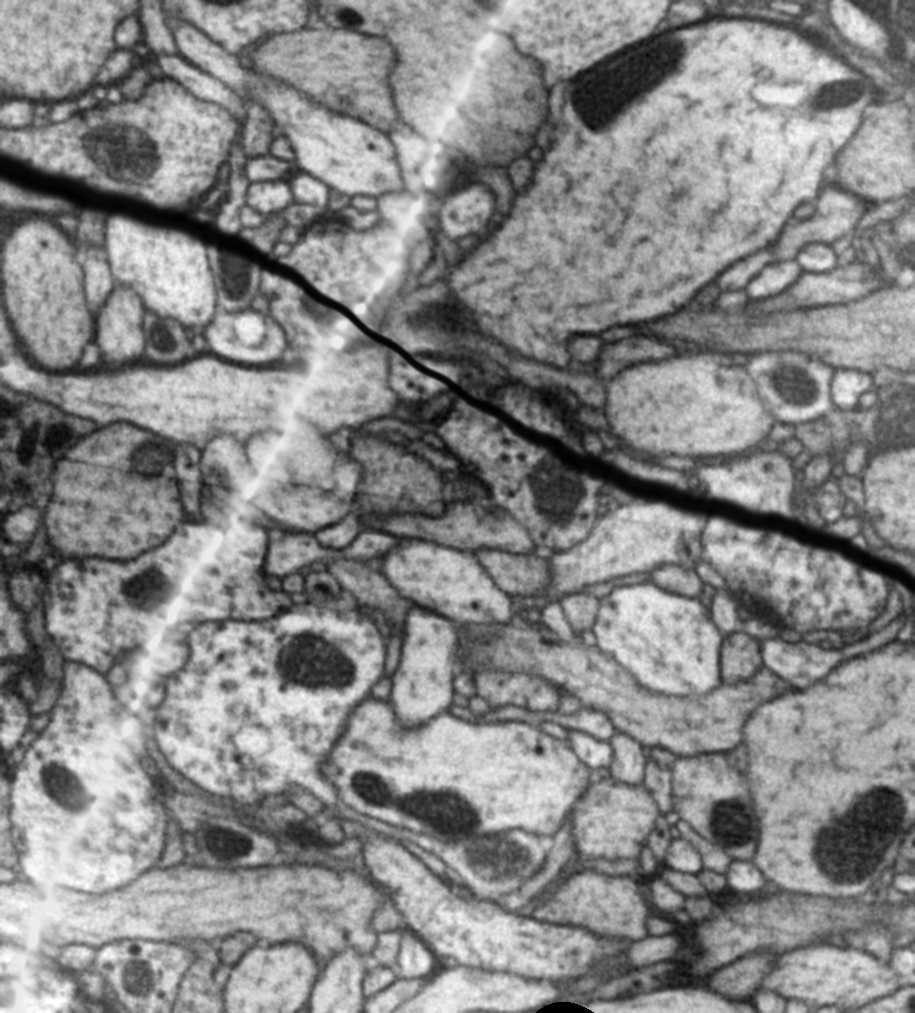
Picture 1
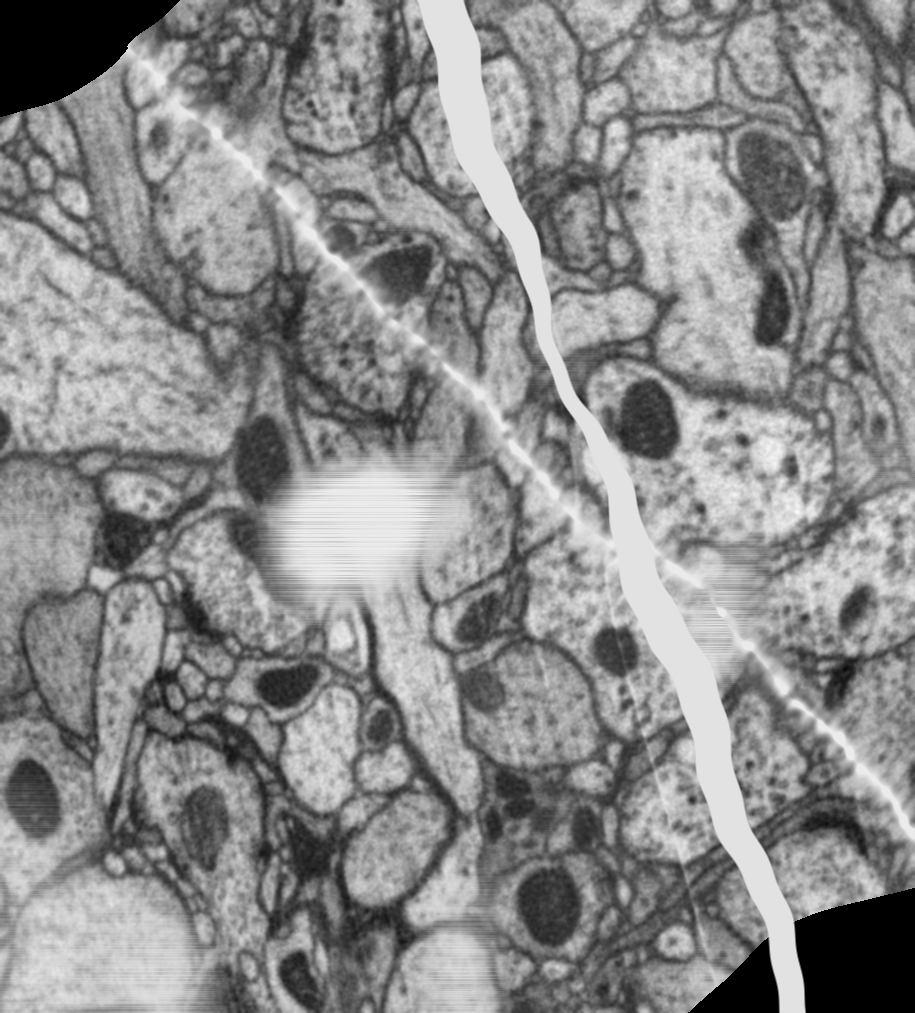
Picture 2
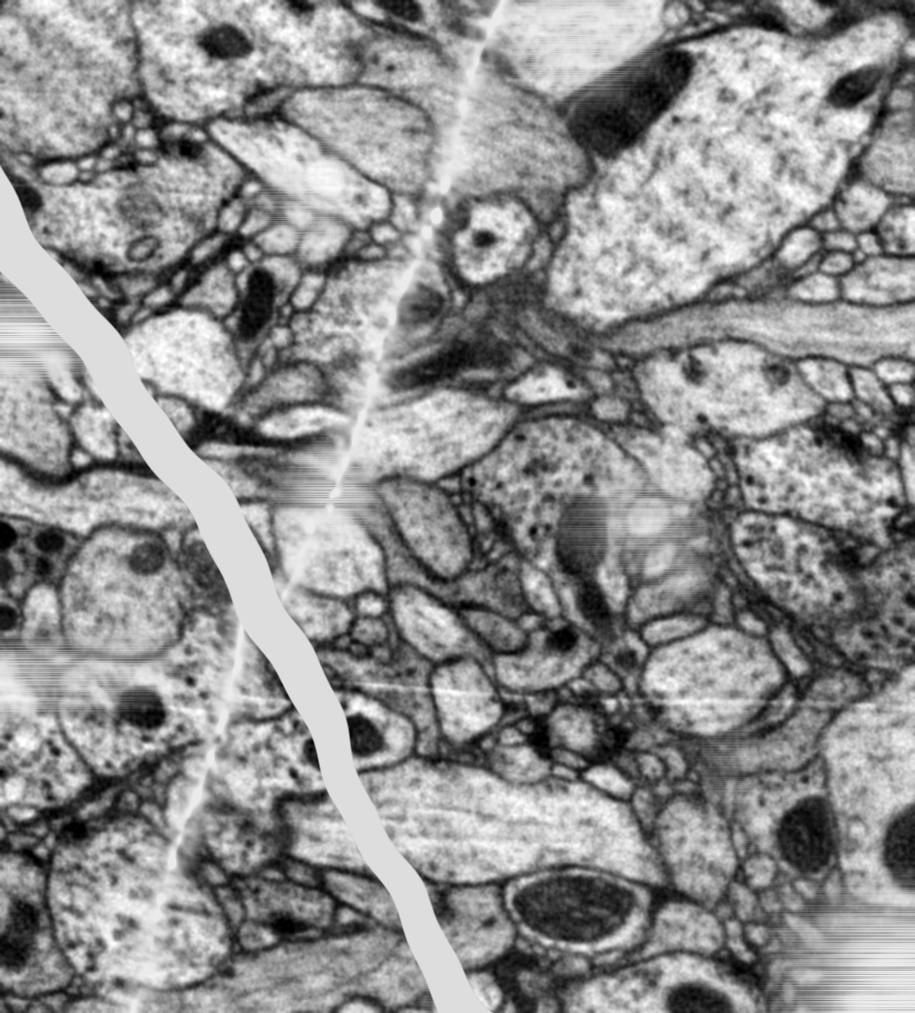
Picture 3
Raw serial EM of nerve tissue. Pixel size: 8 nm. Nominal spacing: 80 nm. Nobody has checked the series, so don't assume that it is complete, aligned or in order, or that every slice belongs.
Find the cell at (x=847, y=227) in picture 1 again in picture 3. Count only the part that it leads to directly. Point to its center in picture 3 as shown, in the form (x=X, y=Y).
(x=859, y=210)

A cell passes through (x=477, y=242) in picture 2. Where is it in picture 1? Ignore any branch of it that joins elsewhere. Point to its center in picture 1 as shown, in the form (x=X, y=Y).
(x=634, y=537)

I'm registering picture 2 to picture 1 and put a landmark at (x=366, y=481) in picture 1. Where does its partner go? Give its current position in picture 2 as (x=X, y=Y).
(x=457, y=459)

